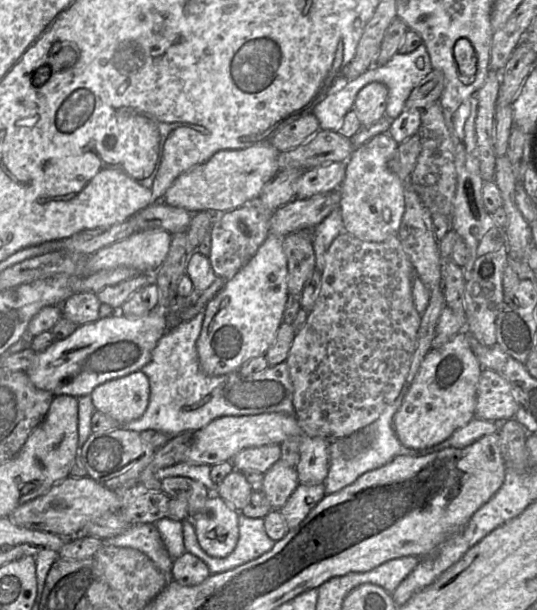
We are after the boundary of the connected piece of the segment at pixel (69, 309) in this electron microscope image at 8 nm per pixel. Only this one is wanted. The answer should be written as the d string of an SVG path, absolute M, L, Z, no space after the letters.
M80 292L67 298L60 309L63 317L81 326L99 319L100 304L95 293Z

